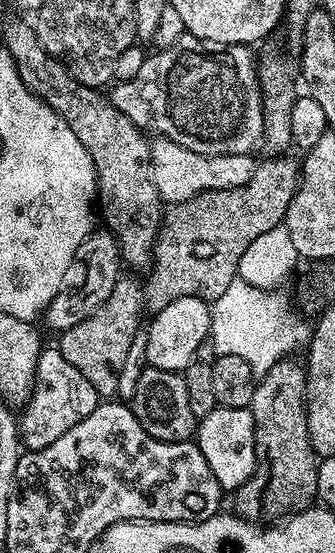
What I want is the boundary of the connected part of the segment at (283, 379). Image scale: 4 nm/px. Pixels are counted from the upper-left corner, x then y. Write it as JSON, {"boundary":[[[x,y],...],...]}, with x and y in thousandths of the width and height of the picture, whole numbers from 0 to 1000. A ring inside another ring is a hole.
{"boundary":[[[884,647],[833,651],[764,689],[752,754],[764,787],[764,848],[719,882],[704,884],[701,931],[755,944],[773,933],[848,937],[934,917],[946,902],[949,826],[925,799],[919,776],[919,675]]]}

